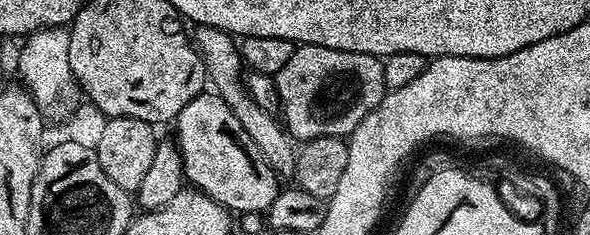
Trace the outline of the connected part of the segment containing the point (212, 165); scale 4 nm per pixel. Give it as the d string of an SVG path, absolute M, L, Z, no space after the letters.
M204 93L193 97L173 120L174 127L183 162L183 178L190 186L203 191L232 213L269 210L281 190L280 176L275 174L269 161L265 161L261 149L253 145L249 133L241 129L241 121L233 117L233 109L225 105L220 95Z

